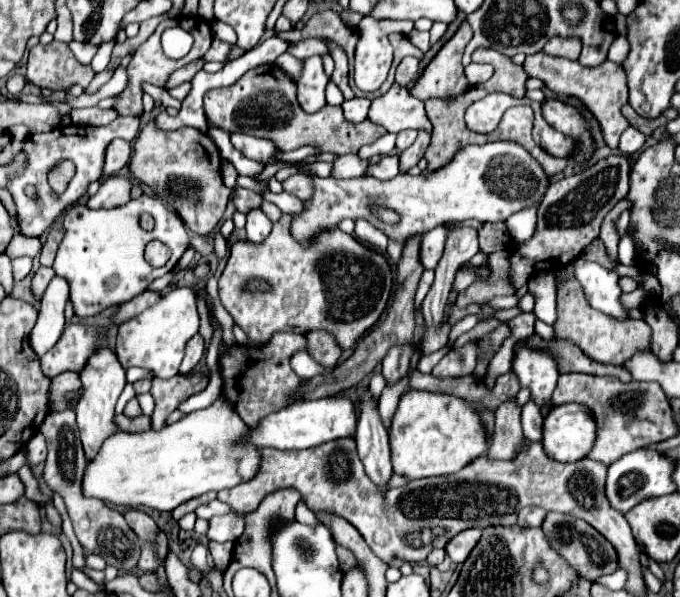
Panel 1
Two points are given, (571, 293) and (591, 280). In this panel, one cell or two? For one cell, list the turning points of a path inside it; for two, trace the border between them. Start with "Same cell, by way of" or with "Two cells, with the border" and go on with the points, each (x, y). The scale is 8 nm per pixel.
Two cells, with the border (573, 276), (580, 282), (585, 298), (594, 309), (615, 318), (623, 320), (628, 320), (629, 318)

